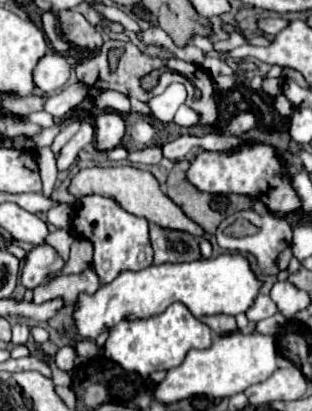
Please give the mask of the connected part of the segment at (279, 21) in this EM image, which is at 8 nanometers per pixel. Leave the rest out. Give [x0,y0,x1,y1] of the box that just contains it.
[258,18,288,34]

